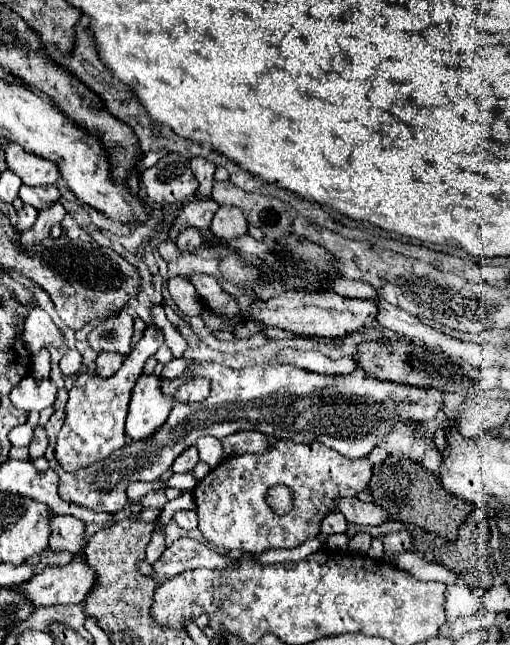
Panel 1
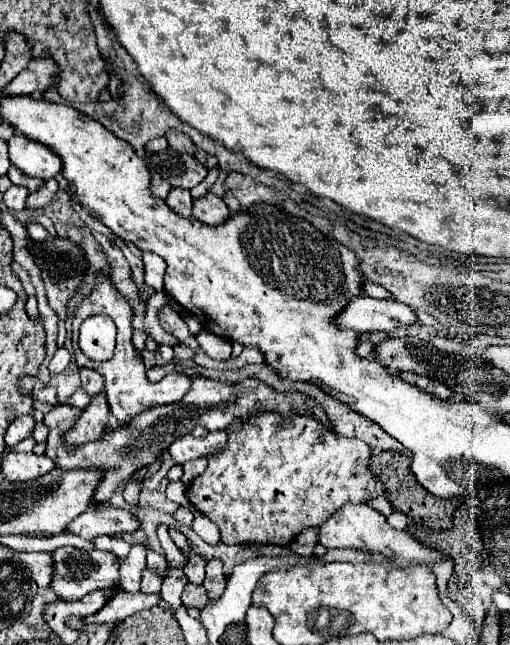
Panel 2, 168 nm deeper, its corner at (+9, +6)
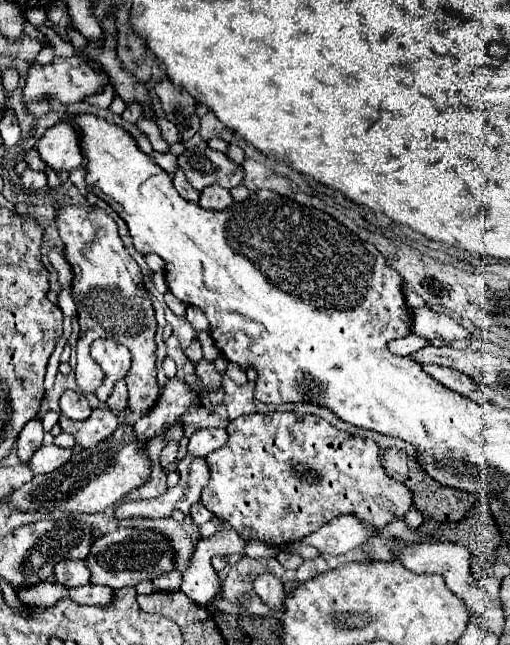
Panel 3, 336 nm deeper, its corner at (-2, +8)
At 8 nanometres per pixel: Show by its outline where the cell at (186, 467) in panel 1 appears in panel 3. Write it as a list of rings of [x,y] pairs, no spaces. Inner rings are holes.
[[[211,428],[211,430],[197,430],[189,438],[187,450],[191,456],[205,458],[209,452],[225,446],[229,440],[229,434],[225,428]]]

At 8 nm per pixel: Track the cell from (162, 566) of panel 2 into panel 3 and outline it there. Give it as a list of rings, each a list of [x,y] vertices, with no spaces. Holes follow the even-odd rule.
[[[171,570],[171,572],[159,574],[151,582],[153,582],[153,588],[155,590],[161,590],[161,592],[177,592],[179,586],[181,586],[181,570]]]

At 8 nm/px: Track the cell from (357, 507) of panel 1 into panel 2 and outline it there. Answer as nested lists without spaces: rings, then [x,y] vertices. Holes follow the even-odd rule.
[[[344,504],[336,514],[332,514],[332,518],[328,518],[328,522],[320,524],[318,544],[326,546],[328,550],[356,548],[356,550],[368,550],[372,554],[382,554],[390,558],[398,568],[408,568],[414,564],[436,564],[446,560],[444,554],[416,542],[408,532],[398,532],[390,528],[386,518],[368,504]]]

